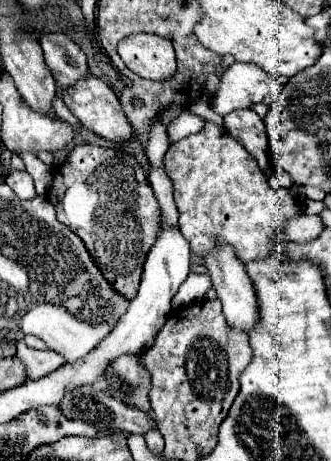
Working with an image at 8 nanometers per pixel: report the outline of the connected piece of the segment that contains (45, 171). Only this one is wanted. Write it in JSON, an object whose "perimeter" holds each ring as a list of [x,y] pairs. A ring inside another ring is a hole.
{"perimeter":[[[23,152],[21,158],[23,158],[23,162],[25,162],[25,170],[27,170],[27,172],[33,176],[33,180],[35,180],[37,194],[45,194],[47,188],[51,186],[51,182],[53,182],[53,172],[55,172],[55,168],[43,164],[35,154],[29,154],[29,152]]]}

